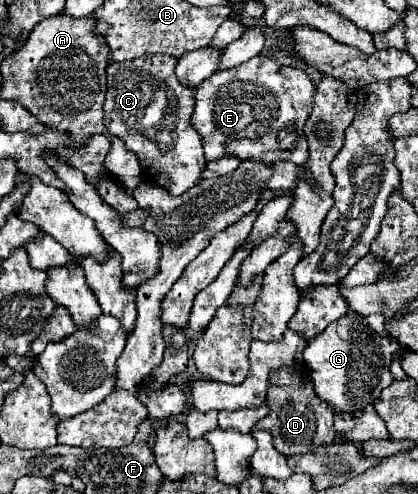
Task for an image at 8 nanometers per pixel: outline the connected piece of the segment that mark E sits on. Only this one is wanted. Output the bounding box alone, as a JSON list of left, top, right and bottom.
[191,54,315,166]

